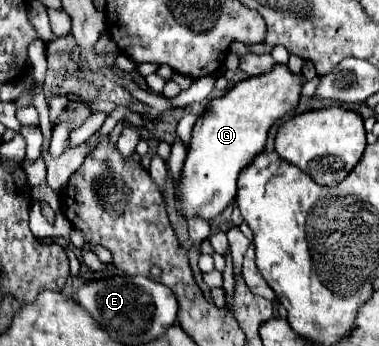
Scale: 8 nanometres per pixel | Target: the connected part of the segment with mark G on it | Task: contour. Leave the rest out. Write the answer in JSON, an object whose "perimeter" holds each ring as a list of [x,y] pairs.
{"perimeter":[[[277,64],[269,74],[247,78],[235,84],[225,96],[209,102],[193,128],[179,182],[173,186],[187,220],[213,220],[235,200],[239,172],[263,152],[269,128],[297,108],[299,94],[301,76],[295,76],[287,66]]]}

